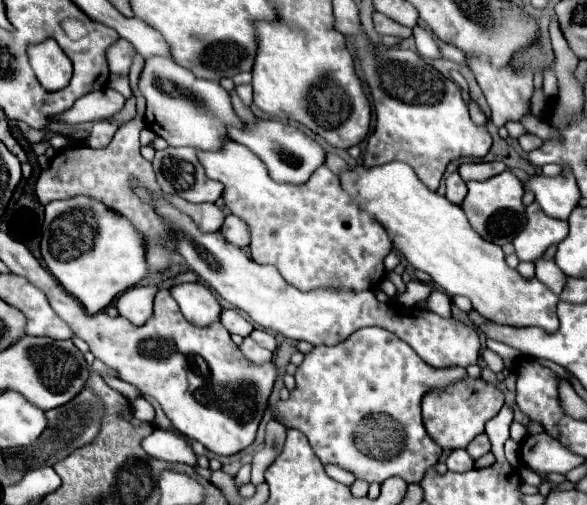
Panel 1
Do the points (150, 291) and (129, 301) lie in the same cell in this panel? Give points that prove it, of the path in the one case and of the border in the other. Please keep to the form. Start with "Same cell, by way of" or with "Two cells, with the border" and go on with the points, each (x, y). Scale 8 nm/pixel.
Same cell, by way of (139, 298)

